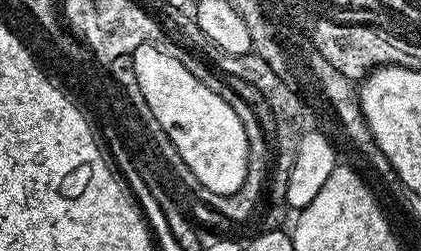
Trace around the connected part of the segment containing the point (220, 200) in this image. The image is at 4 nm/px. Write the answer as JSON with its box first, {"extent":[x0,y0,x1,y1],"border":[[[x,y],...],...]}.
{"extent":[166,44,270,220],"border":[[[180,44],[167,45],[166,50],[170,54],[170,58],[182,62],[182,66],[186,66],[186,70],[190,70],[190,74],[194,74],[194,78],[198,78],[198,82],[202,82],[202,86],[214,90],[214,94],[218,94],[218,98],[222,98],[222,102],[233,105],[238,118],[246,122],[248,130],[248,173],[242,182],[242,186],[238,186],[238,190],[234,194],[214,194],[201,190],[200,200],[204,200],[204,204],[212,204],[212,214],[217,217],[225,216],[228,220],[248,220],[252,216],[252,211],[256,208],[256,203],[260,200],[260,195],[265,195],[266,185],[270,180],[270,141],[262,134],[262,126],[258,126],[258,118],[254,115],[254,110],[250,110],[250,105],[238,94],[234,94],[234,90],[230,90],[227,79],[207,59],[199,60],[190,49],[183,48]]]}

